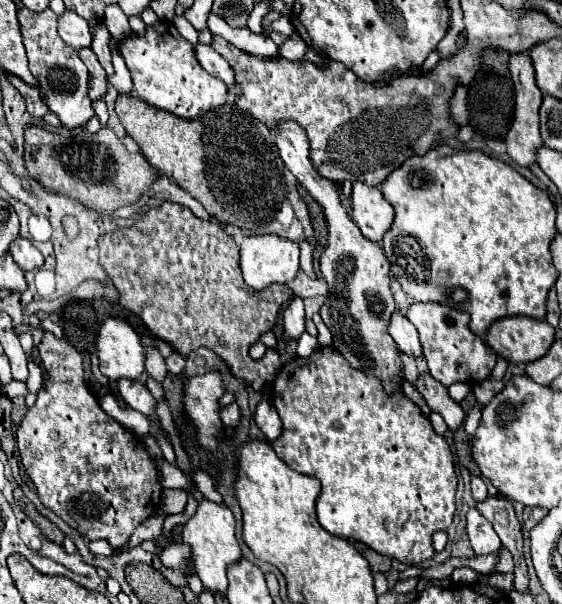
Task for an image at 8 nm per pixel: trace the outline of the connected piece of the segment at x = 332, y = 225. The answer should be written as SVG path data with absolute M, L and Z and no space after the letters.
M287 122L279 126L277 148L287 166L299 180L299 184L317 200L323 208L327 220L327 248L321 254L321 274L329 284L329 296L321 306L321 318L333 334L333 348L337 348L353 368L365 372L367 376L381 378L385 392L395 392L403 378L399 348L389 336L389 318L395 312L395 300L389 288L389 262L383 254L383 248L377 242L365 240L357 224L353 224L347 214L337 184L325 180L315 172L309 162L309 140L305 132Z

